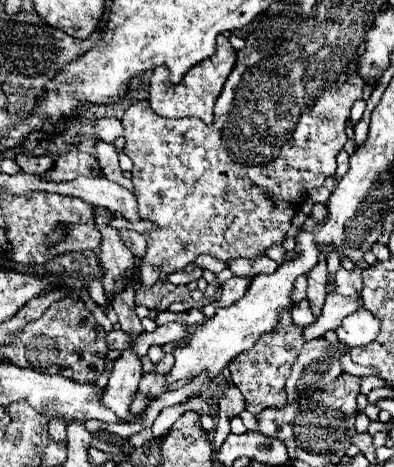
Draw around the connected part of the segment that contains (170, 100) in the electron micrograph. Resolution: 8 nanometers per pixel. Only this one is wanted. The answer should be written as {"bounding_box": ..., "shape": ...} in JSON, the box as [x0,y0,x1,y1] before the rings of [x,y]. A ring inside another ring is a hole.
{"bounding_box":[150,36,236,124],"shape":[[[218,36],[216,42],[216,54],[202,60],[200,64],[196,64],[196,68],[190,68],[188,74],[184,76],[184,80],[176,86],[166,86],[166,68],[160,66],[152,72],[152,80],[150,80],[150,106],[156,114],[164,116],[164,118],[182,118],[182,116],[196,116],[200,120],[204,120],[206,124],[210,124],[214,120],[214,102],[218,98],[218,94],[222,92],[222,86],[228,78],[228,72],[232,70],[232,64],[236,62],[236,50],[230,46],[226,36]]]}

